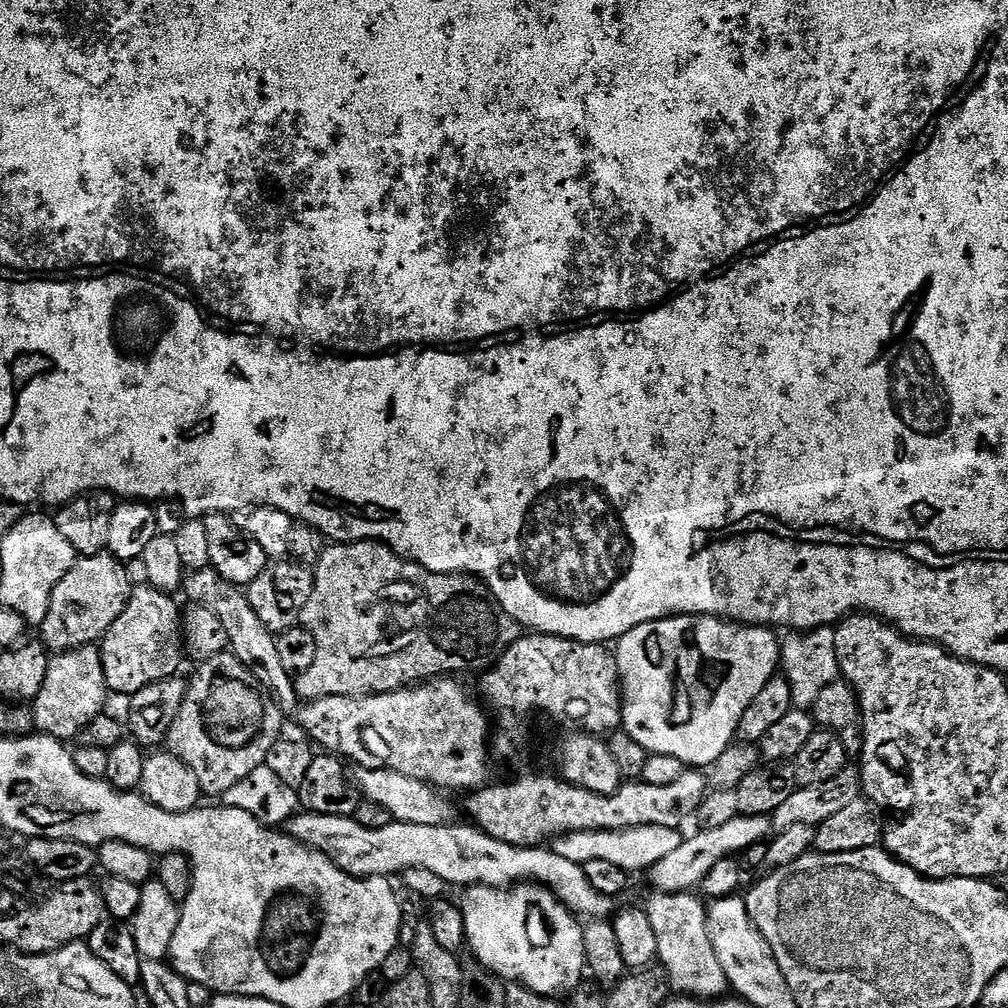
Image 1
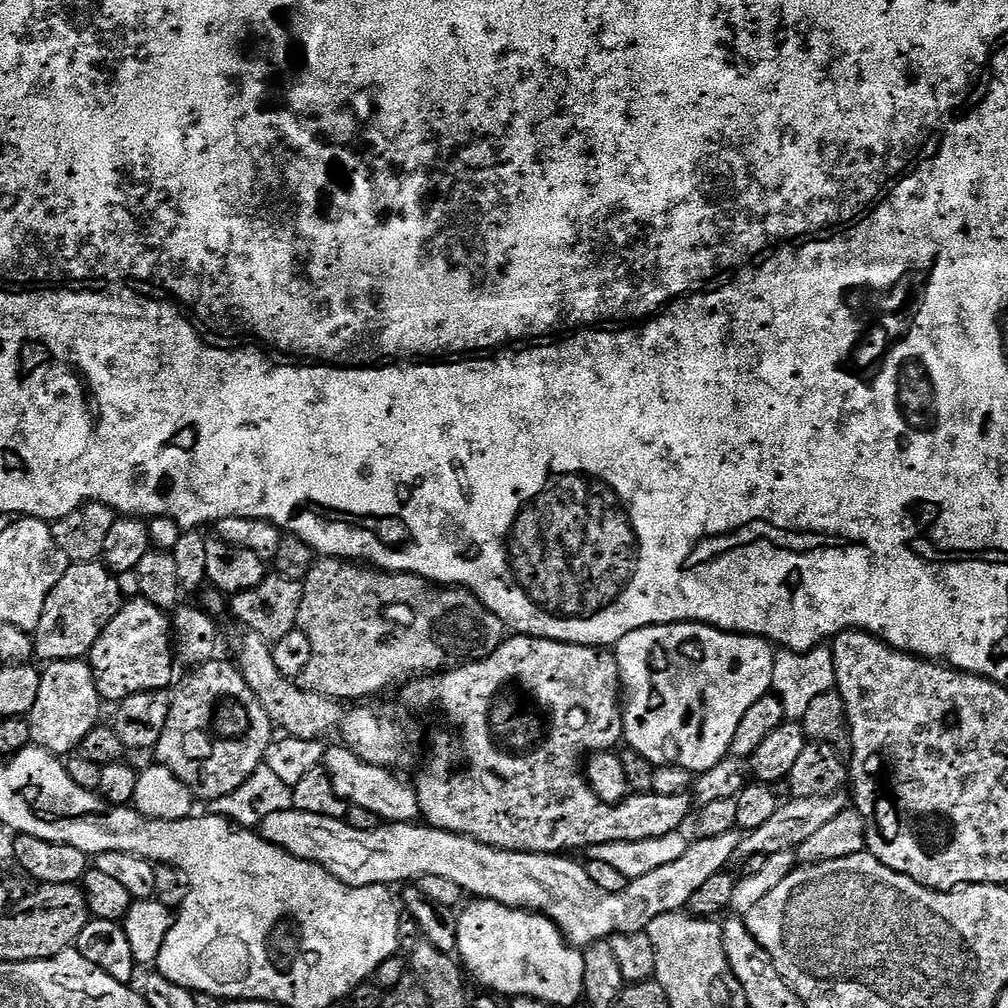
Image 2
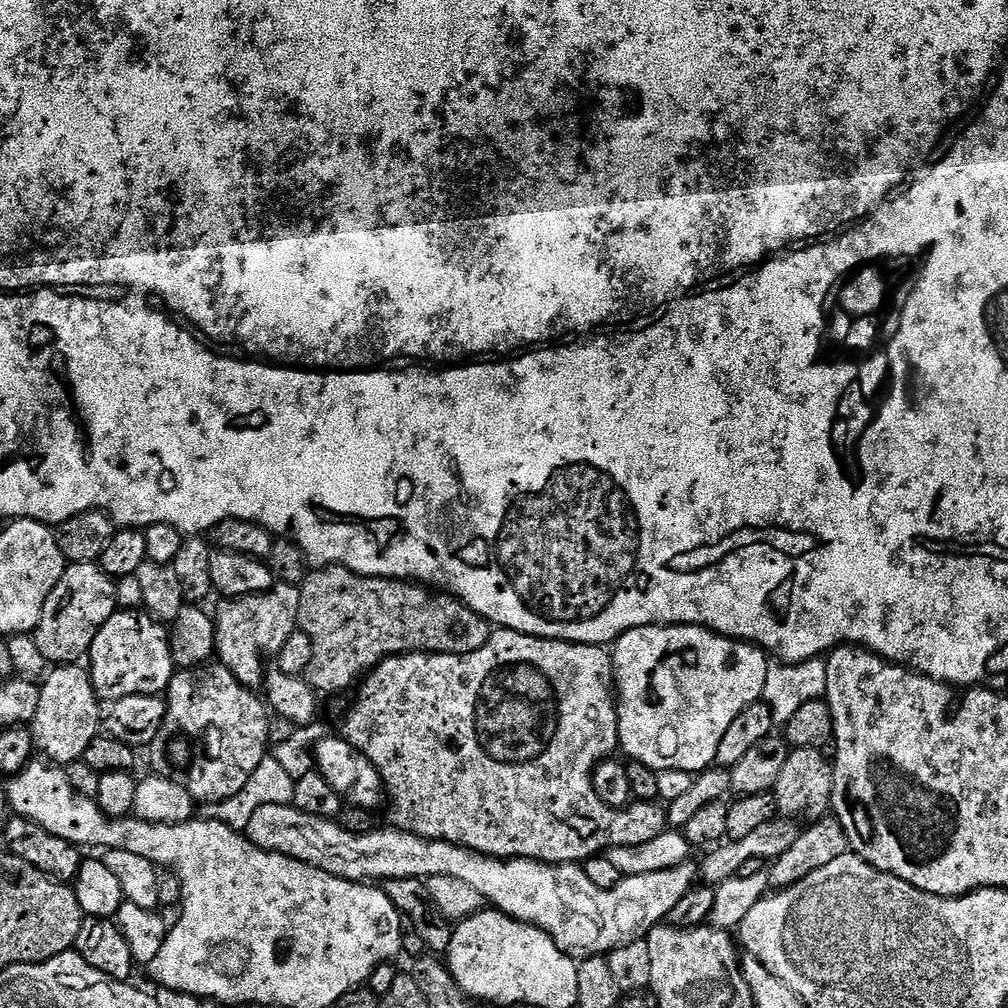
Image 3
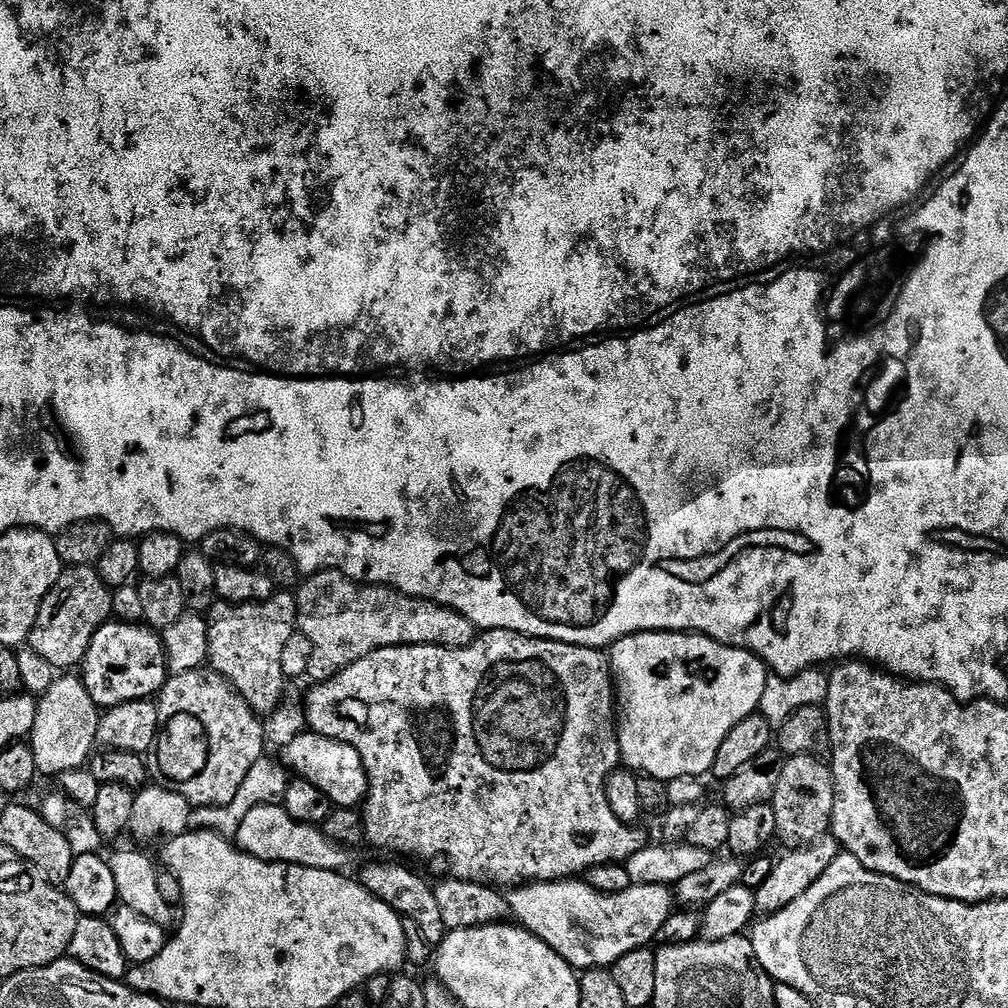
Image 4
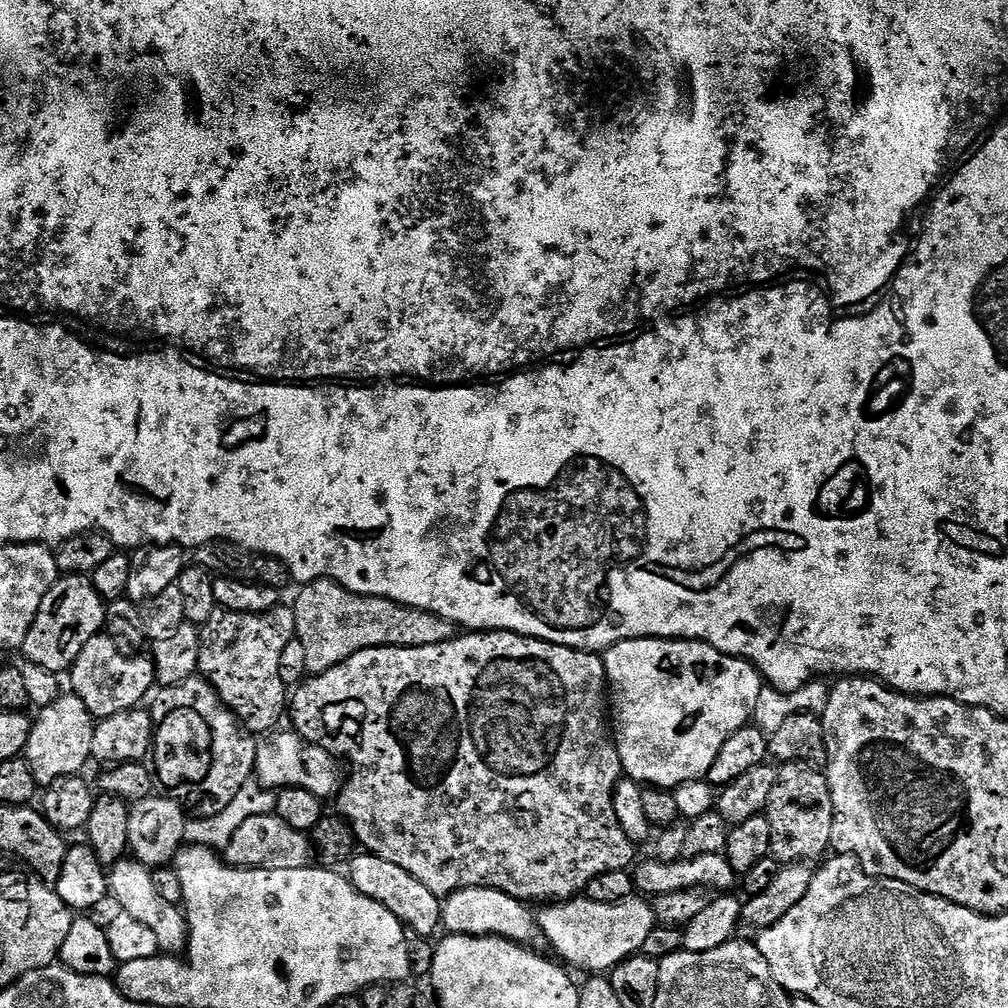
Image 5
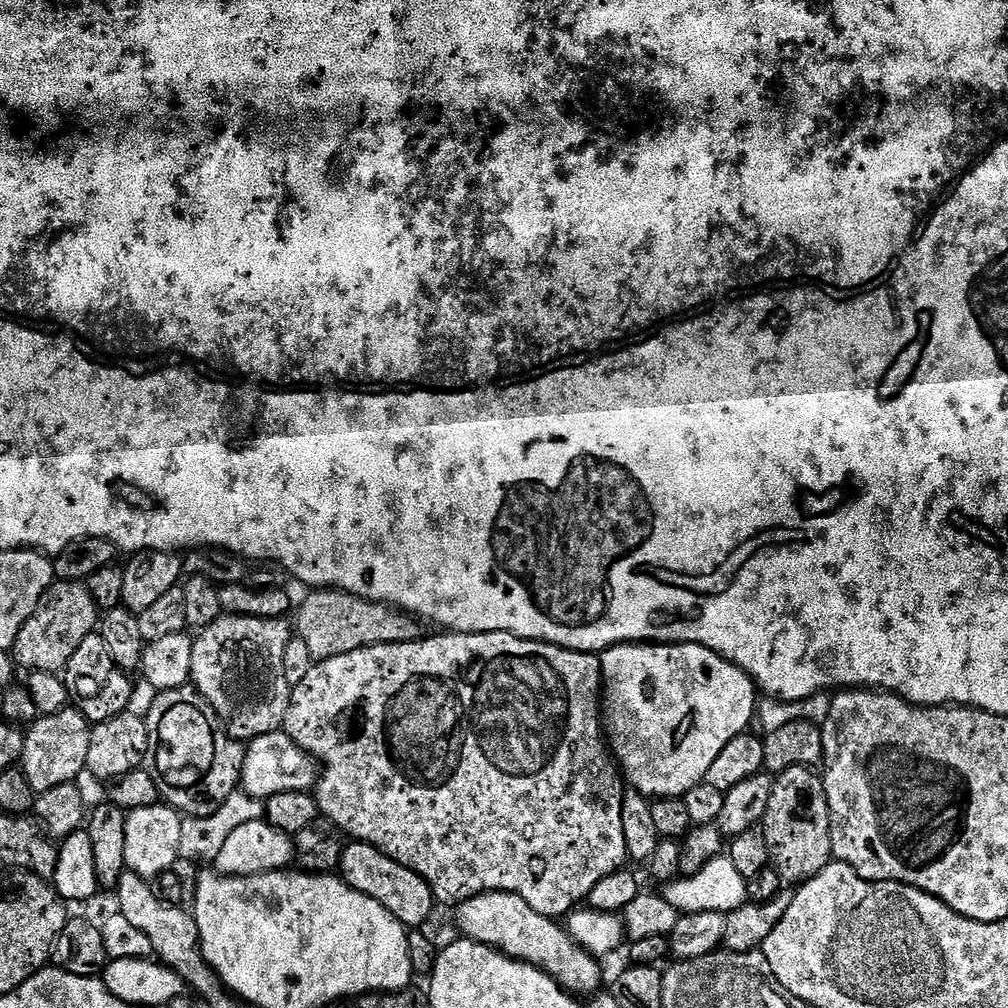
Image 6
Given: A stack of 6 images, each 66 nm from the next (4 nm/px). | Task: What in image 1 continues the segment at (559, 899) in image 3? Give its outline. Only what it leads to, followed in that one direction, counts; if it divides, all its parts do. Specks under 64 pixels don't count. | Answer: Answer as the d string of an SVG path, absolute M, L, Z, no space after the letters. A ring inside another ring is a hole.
M301 811L292 817L286 825L289 836L293 836L298 842L302 842L308 848L318 850L326 854L344 872L352 876L382 876L385 878L403 874L408 868L421 868L431 870L438 874L438 878L444 880L445 885L464 884L463 886L475 886L485 884L491 888L510 888L525 882L531 882L537 886L543 886L551 890L568 909L580 918L608 918L613 915L613 897L602 896L586 878L581 865L562 858L559 854L546 846L529 846L515 848L512 844L502 842L498 838L490 838L485 832L471 823L453 822L442 826L414 826L393 822L382 826L382 830L366 830L355 818L350 816L327 816L326 814L314 814L313 812ZM738 815L734 822L726 822L726 826L705 828L697 833L697 836L689 835L682 846L674 850L674 854L662 858L662 862L650 869L652 884L657 893L692 892L706 878L706 874L710 874L710 869L718 866L718 862L735 857L755 844L764 844L770 836L770 820L766 816Z

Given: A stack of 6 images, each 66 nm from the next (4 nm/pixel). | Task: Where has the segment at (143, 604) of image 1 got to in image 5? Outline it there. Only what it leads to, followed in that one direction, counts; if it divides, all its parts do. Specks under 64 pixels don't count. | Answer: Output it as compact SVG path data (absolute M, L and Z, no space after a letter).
M109 634L90 638L90 642L82 646L82 654L78 654L70 669L71 691L82 698L82 702L86 702L86 708L97 721L141 707L148 691L154 686L157 687L156 667L151 655L138 655L142 654L129 654Z

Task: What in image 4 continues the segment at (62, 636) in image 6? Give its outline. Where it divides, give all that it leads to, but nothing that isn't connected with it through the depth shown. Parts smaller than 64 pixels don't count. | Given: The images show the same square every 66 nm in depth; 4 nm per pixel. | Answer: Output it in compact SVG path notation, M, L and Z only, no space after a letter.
M65 567L58 582L48 592L47 598L38 610L38 618L28 635L28 644L46 662L58 670L72 670L83 661L86 650L96 631L109 623L112 613L112 595L108 585L96 573L95 567Z

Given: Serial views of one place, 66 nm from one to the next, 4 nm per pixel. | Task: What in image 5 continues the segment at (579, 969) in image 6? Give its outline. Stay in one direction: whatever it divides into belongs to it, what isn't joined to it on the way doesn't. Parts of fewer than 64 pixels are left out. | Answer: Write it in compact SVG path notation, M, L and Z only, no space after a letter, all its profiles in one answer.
M470 886L466 890L458 890L454 894L443 897L440 905L440 923L445 933L454 936L500 936L503 940L512 940L516 944L536 946L542 940L540 921L535 911L531 912L529 905L523 900L514 898L502 890Z

